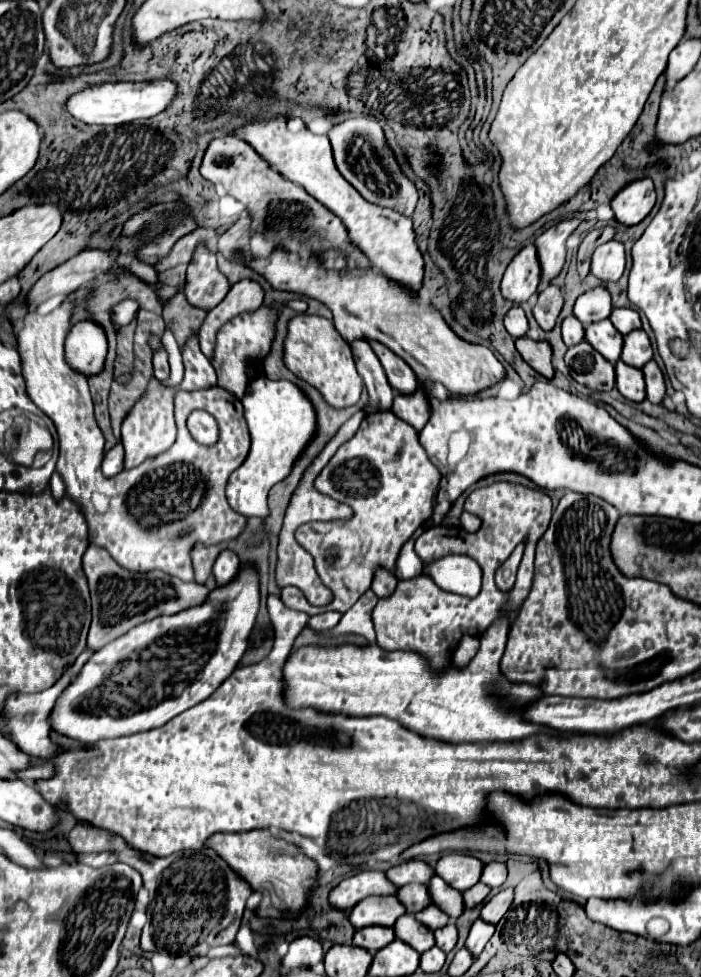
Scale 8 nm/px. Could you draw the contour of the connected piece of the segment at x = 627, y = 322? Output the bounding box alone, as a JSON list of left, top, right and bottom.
[609,308,641,336]

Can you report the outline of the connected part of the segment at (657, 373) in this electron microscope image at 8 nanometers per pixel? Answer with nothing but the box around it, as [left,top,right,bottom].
[643,360,665,404]

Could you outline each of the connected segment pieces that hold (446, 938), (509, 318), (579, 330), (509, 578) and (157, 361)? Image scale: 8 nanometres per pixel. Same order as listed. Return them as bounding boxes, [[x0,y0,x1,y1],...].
[[435,920,457,952],[505,306,529,338],[561,316,585,346],[495,544,525,592],[153,346,169,380]]

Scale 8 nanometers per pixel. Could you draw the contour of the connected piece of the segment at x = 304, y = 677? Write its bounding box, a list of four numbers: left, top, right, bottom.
[283,590,557,742]

